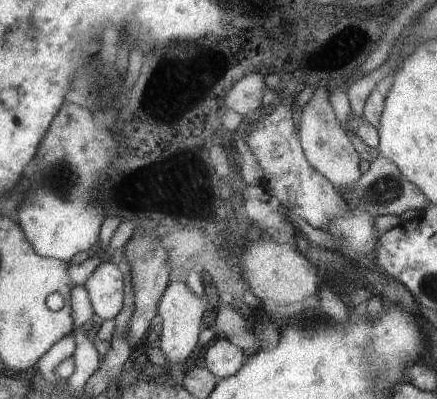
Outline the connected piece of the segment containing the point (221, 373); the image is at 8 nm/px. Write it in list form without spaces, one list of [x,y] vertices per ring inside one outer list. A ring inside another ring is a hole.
[[[225,337],[209,345],[204,357],[205,366],[219,379],[234,375],[244,365],[243,350]]]

